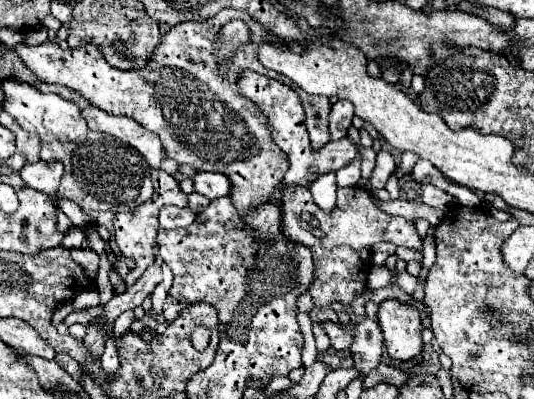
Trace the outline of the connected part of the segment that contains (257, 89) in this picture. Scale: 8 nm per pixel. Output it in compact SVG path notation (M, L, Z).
M243 71L239 75L239 89L245 97L249 97L251 101L257 101L257 105L269 113L269 121L273 127L273 137L275 143L289 155L289 169L285 175L285 183L291 185L311 185L317 175L329 173L329 171L339 171L341 167L345 167L347 163L351 163L357 153L359 153L359 145L355 145L349 137L343 137L339 141L329 141L325 147L321 147L319 151L313 151L309 145L309 137L307 137L305 122L305 113L299 95L283 85L281 81L269 79L265 75L259 73L251 73L251 71Z

